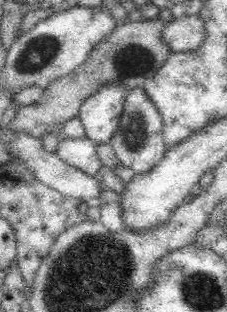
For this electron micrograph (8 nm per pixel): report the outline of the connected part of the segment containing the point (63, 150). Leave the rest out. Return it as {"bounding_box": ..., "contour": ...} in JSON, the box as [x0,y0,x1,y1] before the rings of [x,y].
{"bounding_box":[54,137,101,176],"contour":[[[61,137],[54,152],[61,161],[95,176],[101,165],[95,151],[96,143],[87,137],[79,139]]]}

